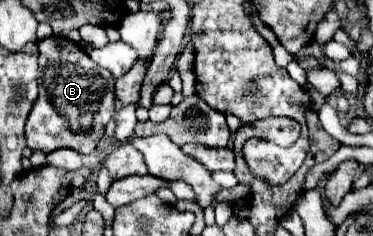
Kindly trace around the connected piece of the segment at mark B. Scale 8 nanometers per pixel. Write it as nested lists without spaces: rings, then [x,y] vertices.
[[[48,37],[38,41],[38,99],[26,121],[26,143],[32,151],[40,149],[50,153],[60,147],[70,147],[78,153],[90,153],[104,137],[106,123],[116,111],[114,75],[108,69],[96,65],[86,51],[66,39]]]

